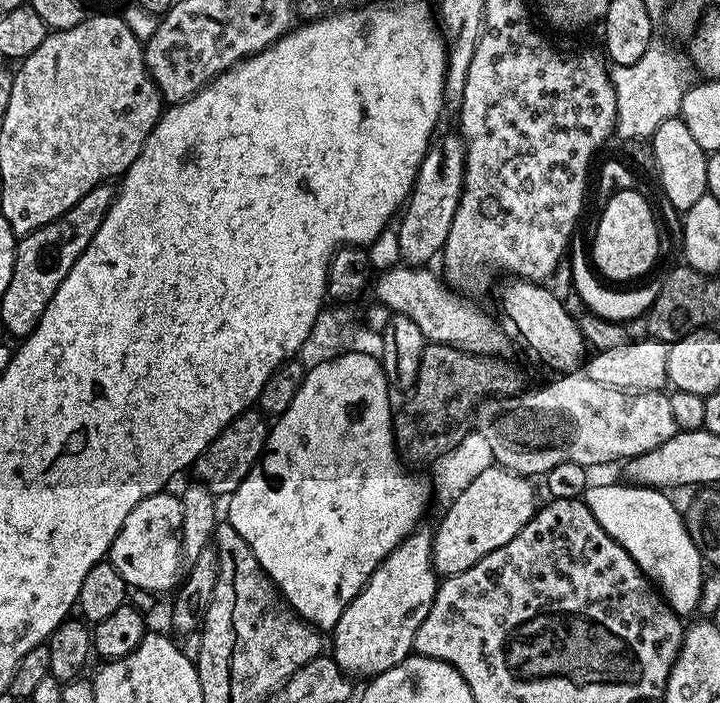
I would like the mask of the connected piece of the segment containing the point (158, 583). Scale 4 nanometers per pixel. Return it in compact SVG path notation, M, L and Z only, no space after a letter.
M165 490L150 494L122 522L122 530L112 543L110 562L122 574L129 589L141 588L153 594L171 593L177 587L182 572L180 535L182 534L182 506L179 495Z

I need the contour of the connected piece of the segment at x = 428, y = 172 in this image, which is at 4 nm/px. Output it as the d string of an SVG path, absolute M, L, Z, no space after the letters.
M456 134L439 140L440 137L424 155L415 186L401 213L402 220L396 226L401 263L407 267L425 267L435 256L437 259L448 240L450 226L461 200L465 174L464 141Z

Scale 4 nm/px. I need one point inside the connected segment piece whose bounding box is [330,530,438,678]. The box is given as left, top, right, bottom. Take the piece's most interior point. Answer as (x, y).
(376, 632)

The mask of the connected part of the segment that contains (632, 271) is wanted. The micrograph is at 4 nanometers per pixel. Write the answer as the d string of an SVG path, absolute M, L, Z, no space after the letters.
M636 188L622 190L602 204L596 237L590 240L590 260L605 281L636 280L656 264L660 256L660 228L652 204Z

